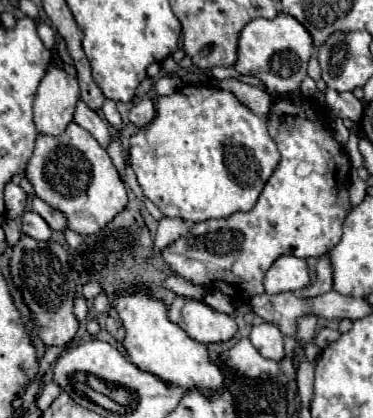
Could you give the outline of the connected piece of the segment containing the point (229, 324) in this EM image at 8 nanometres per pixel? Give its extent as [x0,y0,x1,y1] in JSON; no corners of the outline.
[168,296,238,344]

